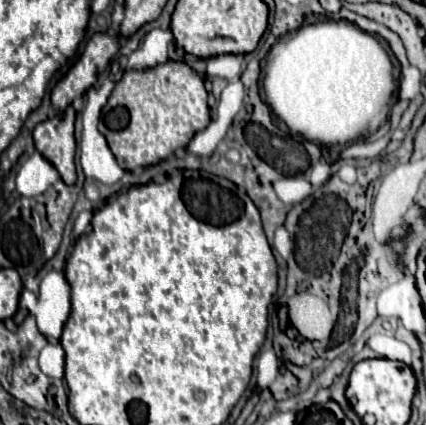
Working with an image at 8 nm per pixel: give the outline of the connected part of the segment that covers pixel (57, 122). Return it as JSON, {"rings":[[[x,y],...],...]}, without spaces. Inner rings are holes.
{"rings":[[[69,106],[61,116],[53,116],[33,130],[37,152],[49,160],[65,184],[75,184],[75,110]]]}

